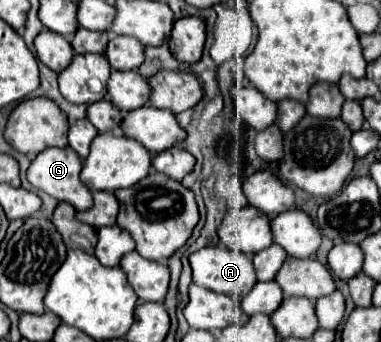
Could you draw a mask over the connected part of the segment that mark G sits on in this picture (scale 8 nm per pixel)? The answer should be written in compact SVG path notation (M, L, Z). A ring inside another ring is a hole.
M66 146L66 148L48 148L44 152L40 152L30 168L28 168L28 182L38 188L38 190L44 190L46 194L50 194L52 198L60 200L60 202L68 202L72 204L76 210L88 210L92 208L92 194L90 190L80 182L80 170L82 170L82 160L78 158L78 154Z

